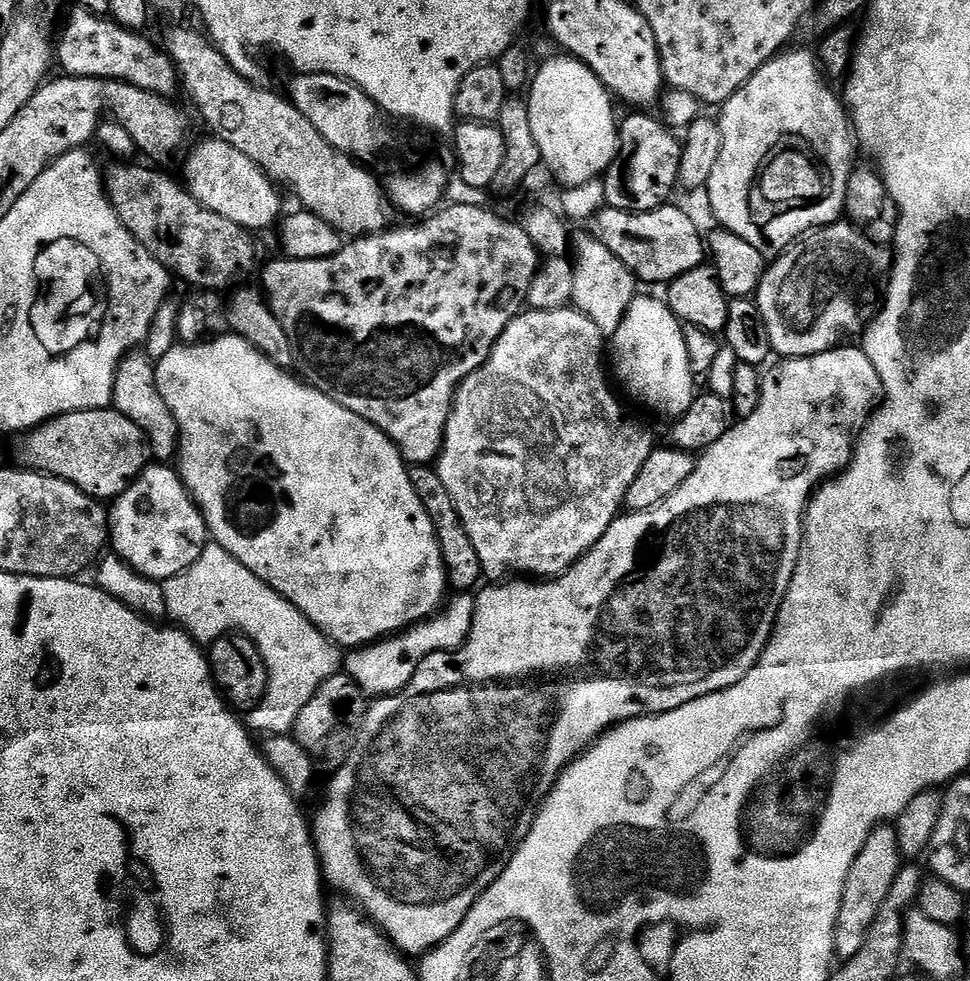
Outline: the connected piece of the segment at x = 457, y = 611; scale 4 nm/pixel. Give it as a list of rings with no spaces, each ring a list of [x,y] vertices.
[[[456,594],[441,607],[434,616],[422,620],[403,632],[395,633],[385,639],[377,640],[363,648],[353,648],[343,657],[342,668],[347,676],[354,678],[363,690],[365,697],[379,698],[392,696],[404,691],[404,687],[414,678],[414,670],[435,652],[455,652],[467,640],[476,609],[476,596],[472,594]]]

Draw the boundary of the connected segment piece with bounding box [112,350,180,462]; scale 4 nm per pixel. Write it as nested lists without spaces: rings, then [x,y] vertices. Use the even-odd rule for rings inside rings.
[[[133,350],[127,353],[124,361],[118,366],[114,378],[112,407],[126,418],[130,418],[130,422],[134,422],[138,430],[142,430],[142,434],[149,442],[151,455],[157,461],[172,462],[177,459],[180,451],[178,422],[158,390],[156,364],[147,351]]]

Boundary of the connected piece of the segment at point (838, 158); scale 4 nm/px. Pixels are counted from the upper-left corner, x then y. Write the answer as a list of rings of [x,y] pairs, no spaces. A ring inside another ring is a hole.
[[[787,52],[767,60],[719,109],[718,123],[722,134],[722,154],[718,154],[718,166],[714,166],[714,174],[710,174],[710,182],[706,189],[708,204],[712,207],[713,214],[720,219],[717,221],[729,232],[738,234],[738,238],[750,242],[750,246],[754,246],[766,258],[775,258],[787,252],[793,244],[807,237],[813,230],[823,230],[828,225],[837,223],[845,215],[846,190],[854,167],[852,159],[855,158],[856,152],[858,153],[858,144],[854,139],[854,129],[845,101],[837,93],[836,97],[827,88],[829,85],[822,79],[822,73],[813,53],[811,56],[808,52]]]

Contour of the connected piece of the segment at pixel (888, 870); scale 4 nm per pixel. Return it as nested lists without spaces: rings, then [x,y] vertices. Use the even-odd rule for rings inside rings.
[[[885,822],[874,829],[870,838],[866,838],[866,846],[862,846],[858,858],[854,858],[850,874],[846,874],[842,906],[838,910],[838,922],[834,930],[835,955],[841,961],[854,958],[854,954],[862,950],[862,942],[866,942],[866,934],[870,934],[870,926],[874,926],[874,918],[878,918],[878,910],[882,910],[882,902],[886,902],[886,894],[890,894],[890,886],[894,886],[894,878],[901,865],[898,834],[891,823]]]

